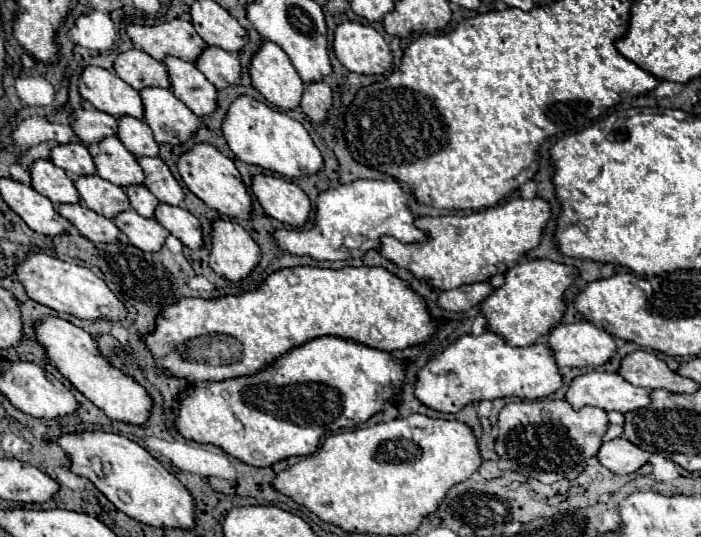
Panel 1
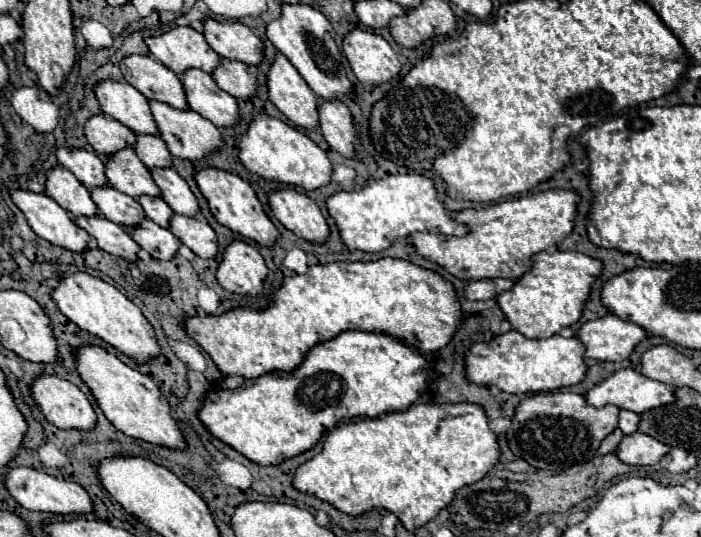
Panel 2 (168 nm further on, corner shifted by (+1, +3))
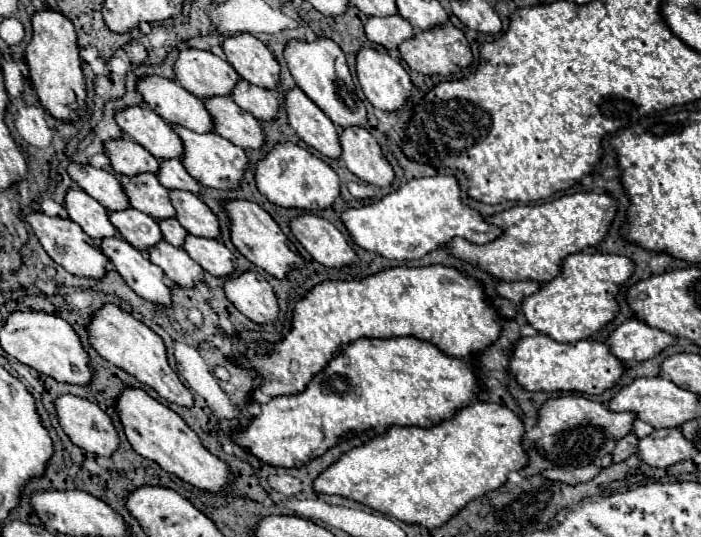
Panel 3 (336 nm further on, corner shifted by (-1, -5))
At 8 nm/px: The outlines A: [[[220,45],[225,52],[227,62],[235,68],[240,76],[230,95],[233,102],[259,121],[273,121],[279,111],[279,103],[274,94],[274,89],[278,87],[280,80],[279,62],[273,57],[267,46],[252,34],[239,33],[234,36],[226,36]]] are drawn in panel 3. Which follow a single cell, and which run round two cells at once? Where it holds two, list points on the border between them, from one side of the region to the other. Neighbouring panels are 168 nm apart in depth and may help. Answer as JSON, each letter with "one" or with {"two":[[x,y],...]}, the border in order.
{"A":{"two":[[240,77],[257,85],[273,91]]}}

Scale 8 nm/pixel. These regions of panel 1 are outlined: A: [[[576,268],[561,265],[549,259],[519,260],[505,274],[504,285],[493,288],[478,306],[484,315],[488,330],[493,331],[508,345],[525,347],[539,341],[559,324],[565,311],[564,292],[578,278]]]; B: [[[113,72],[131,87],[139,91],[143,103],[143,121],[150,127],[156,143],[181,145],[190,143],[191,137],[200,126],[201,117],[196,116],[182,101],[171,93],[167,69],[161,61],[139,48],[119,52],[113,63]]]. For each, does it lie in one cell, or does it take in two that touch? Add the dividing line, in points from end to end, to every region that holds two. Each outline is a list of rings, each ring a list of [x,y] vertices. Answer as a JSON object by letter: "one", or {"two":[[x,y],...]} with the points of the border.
{"A":"one","B":{"two":[[168,88],[144,86],[138,90]]}}

